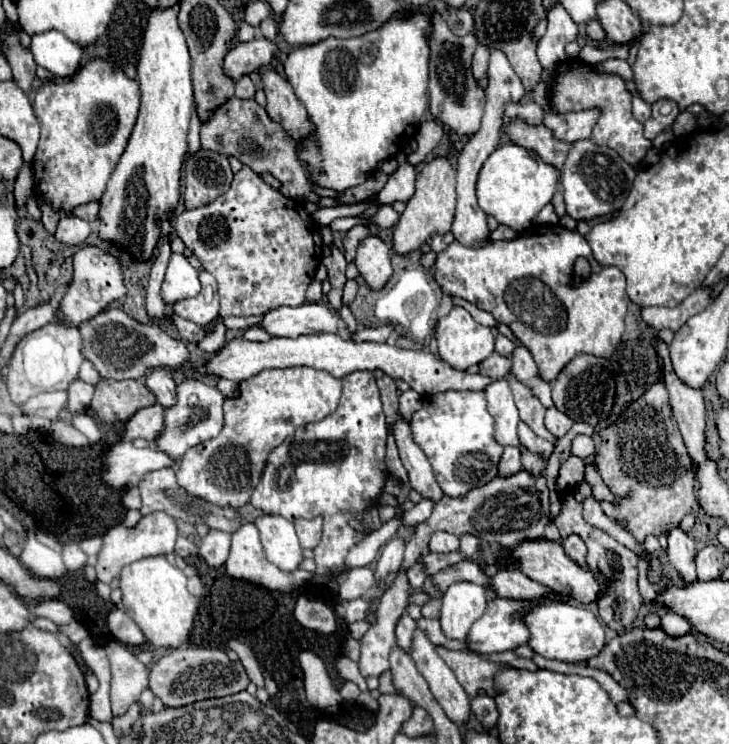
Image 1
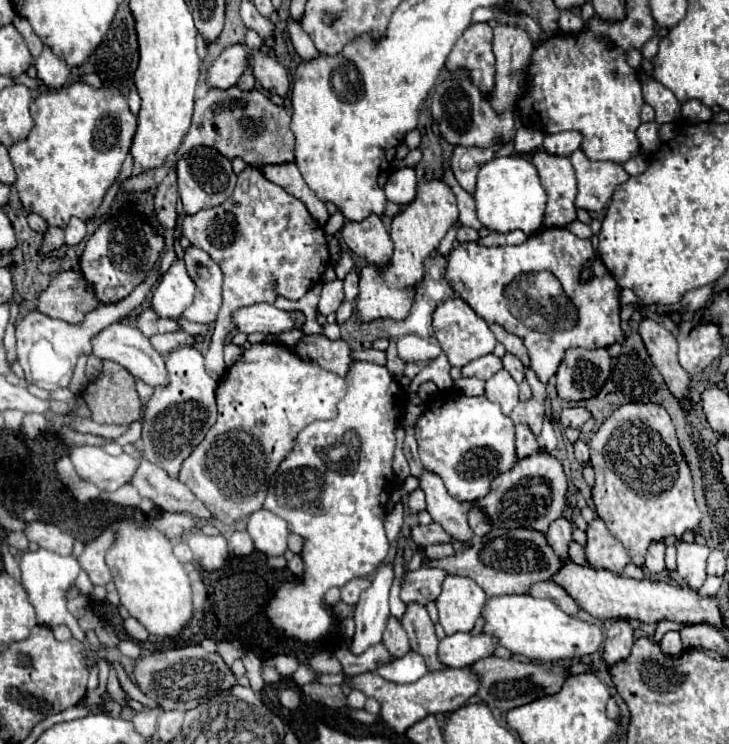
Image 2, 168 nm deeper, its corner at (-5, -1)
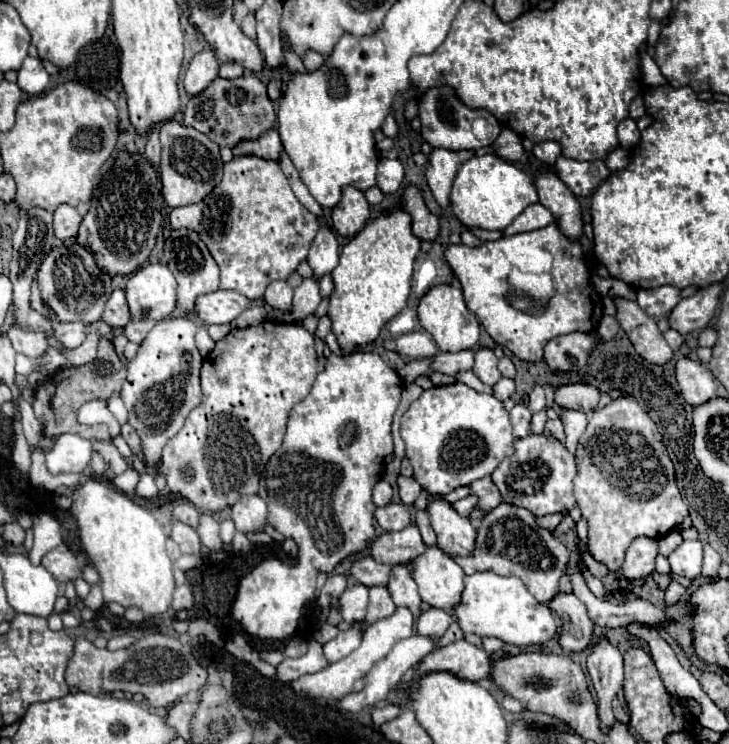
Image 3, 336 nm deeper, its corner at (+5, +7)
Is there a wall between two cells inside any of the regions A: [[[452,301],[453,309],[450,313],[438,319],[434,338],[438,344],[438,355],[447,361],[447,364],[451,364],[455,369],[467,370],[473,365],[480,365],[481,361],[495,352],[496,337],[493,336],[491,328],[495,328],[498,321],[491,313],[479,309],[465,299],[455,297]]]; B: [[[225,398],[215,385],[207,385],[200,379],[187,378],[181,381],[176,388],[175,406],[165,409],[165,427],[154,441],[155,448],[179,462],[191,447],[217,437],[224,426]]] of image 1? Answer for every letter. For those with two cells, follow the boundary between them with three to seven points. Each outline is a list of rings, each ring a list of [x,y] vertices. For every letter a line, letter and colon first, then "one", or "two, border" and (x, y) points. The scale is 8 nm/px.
A: two, border (453, 306), (462, 306), (480, 324), (490, 328)
B: one

